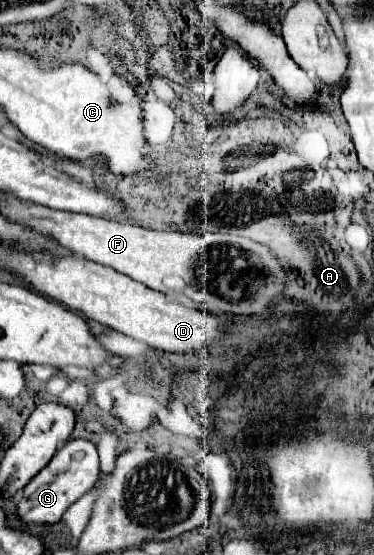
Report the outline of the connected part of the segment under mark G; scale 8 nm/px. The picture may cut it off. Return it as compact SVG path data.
M73 439L67 441L49 461L41 473L37 473L27 487L23 489L19 503L17 503L17 515L25 523L57 523L63 513L73 505L77 499L81 499L85 493L89 493L101 475L99 455L93 441L87 439Z

